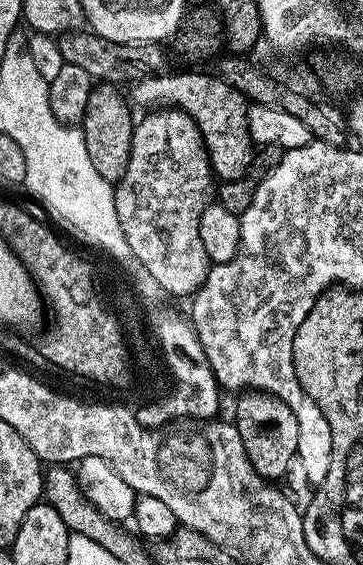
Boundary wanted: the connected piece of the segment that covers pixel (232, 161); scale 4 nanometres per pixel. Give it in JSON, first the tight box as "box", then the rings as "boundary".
{"box":[132,72,255,182],"boundary":[[[162,72],[151,78],[143,78],[132,87],[132,101],[141,106],[149,106],[150,111],[156,112],[162,108],[182,110],[190,114],[199,128],[205,141],[205,150],[209,153],[209,165],[212,166],[214,175],[225,182],[237,182],[245,174],[245,169],[253,162],[255,143],[249,134],[249,107],[244,94],[240,94],[231,84],[227,84],[216,73],[210,74],[169,74]]]}

